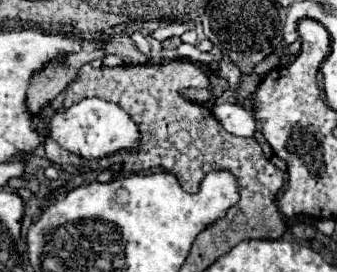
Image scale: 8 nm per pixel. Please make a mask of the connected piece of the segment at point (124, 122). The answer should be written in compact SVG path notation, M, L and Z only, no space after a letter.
M83 99L81 103L65 109L57 109L49 115L51 137L67 151L85 159L105 157L117 149L135 149L139 145L139 129L131 117L117 105L103 99Z

